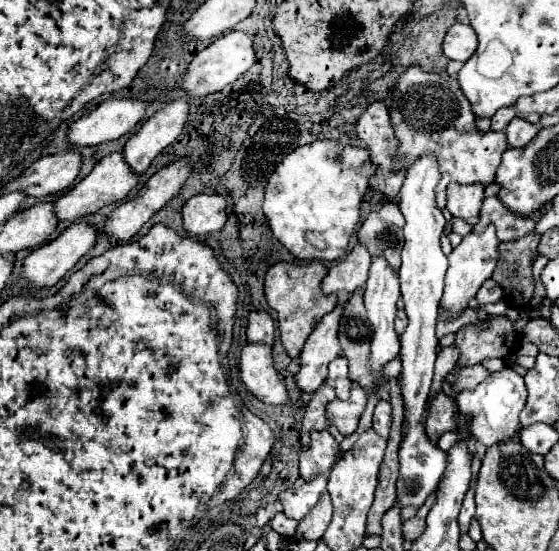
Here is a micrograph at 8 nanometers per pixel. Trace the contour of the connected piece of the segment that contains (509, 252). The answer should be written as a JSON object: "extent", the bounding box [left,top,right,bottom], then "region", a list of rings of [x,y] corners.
{"extent":[493,232,541,314],"region":[[[531,232],[513,242],[501,242],[501,258],[493,272],[493,278],[505,290],[505,300],[509,308],[529,314],[531,298],[535,294],[535,280],[533,280],[533,262],[537,258],[537,246],[541,236]]]}

